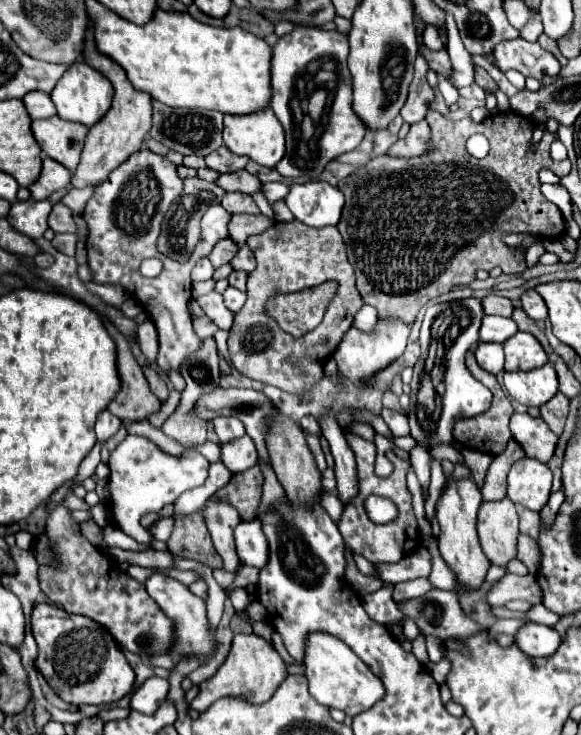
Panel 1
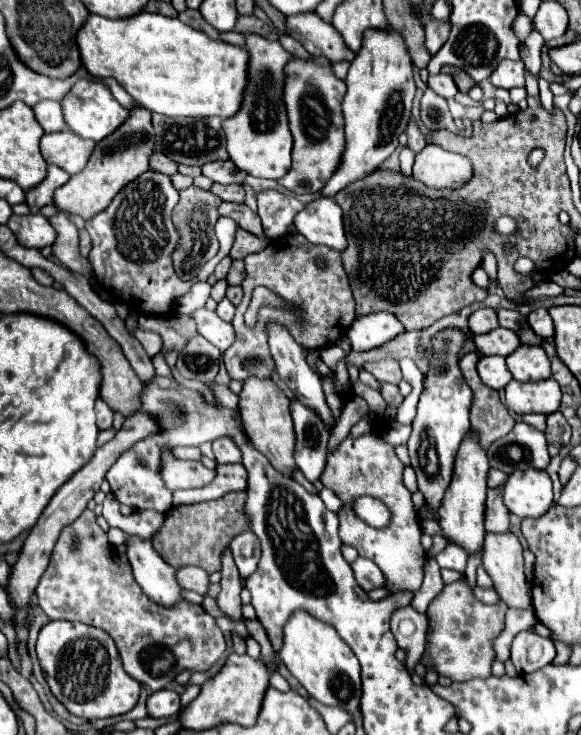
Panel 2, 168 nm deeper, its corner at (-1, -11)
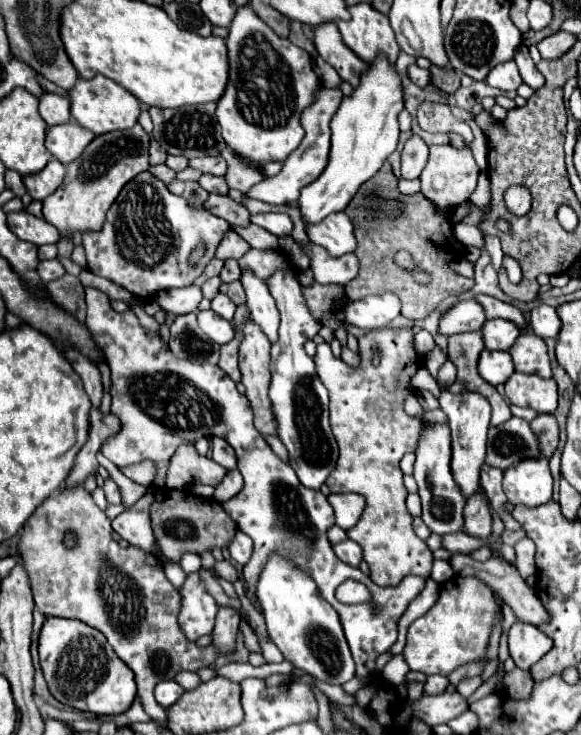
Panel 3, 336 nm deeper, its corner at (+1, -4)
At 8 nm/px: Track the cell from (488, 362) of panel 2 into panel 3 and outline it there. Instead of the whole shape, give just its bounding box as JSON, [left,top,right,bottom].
[479,349,515,385]

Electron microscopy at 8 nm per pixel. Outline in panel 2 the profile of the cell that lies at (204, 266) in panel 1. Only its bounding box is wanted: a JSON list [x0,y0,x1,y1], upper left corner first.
[177,282,211,314]

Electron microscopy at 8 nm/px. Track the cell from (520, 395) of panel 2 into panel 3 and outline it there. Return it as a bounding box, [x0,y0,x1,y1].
[505,373,557,413]

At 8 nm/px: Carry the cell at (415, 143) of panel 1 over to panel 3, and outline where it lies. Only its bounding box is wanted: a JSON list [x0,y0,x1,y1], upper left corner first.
[421,145,479,209]

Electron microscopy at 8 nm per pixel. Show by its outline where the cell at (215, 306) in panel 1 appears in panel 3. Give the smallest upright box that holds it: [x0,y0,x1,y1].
[197,309,235,345]

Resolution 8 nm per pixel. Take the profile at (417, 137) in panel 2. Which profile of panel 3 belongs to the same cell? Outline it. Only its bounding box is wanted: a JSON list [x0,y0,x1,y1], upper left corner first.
[401,135,429,179]

